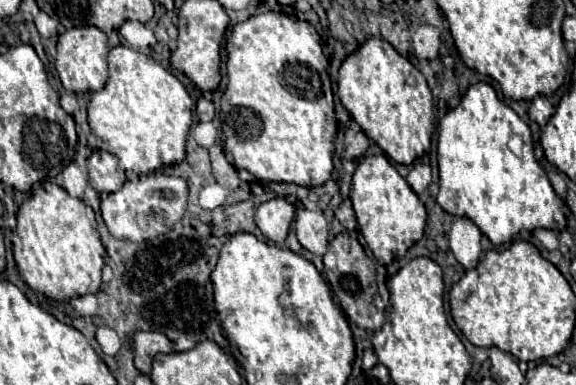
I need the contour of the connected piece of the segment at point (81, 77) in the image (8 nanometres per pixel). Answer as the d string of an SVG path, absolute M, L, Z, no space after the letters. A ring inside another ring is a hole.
M81 26L69 28L59 36L57 42L57 58L55 68L59 72L61 84L65 90L71 92L97 92L105 86L109 72L107 72L107 36L95 26Z

